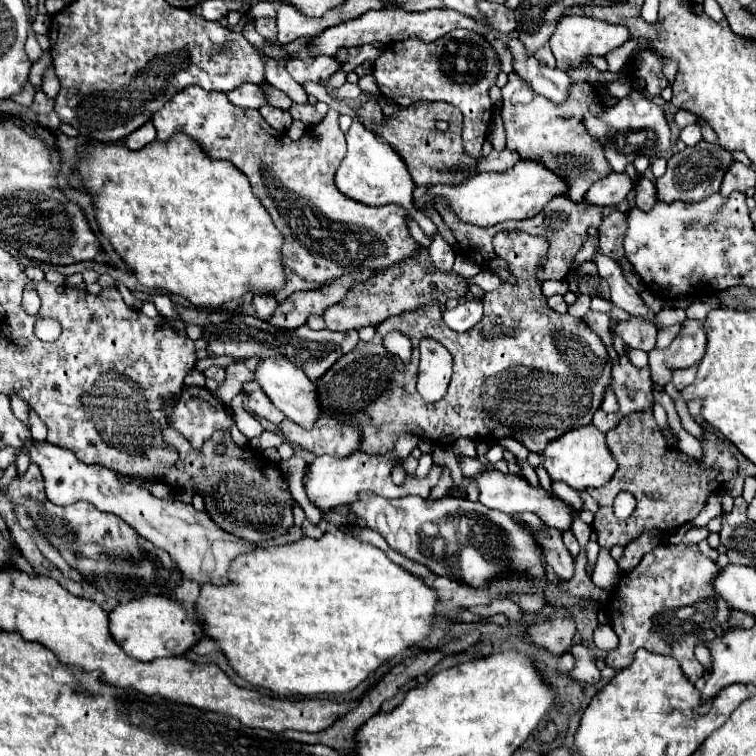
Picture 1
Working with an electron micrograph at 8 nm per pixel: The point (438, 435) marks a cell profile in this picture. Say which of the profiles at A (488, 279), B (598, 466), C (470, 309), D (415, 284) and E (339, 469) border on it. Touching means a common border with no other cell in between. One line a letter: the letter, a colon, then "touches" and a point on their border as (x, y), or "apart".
A: touches (494, 289)
B: touches (563, 434)
C: touches (466, 330)
D: touches (409, 310)
E: touches (393, 447)

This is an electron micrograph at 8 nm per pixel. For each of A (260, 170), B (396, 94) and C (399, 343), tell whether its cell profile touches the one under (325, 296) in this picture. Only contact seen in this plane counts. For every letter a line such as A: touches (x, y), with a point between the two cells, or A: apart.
A: touches (348, 272)
B: apart
C: apart

